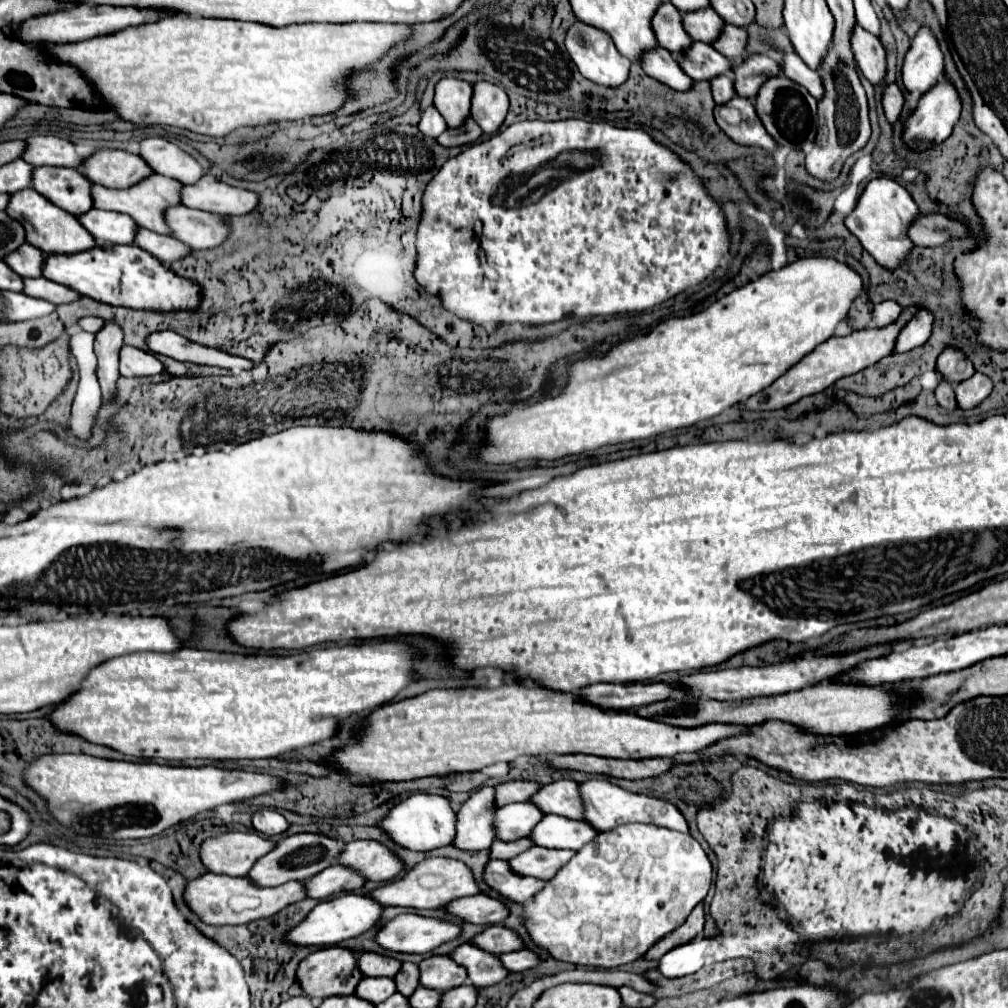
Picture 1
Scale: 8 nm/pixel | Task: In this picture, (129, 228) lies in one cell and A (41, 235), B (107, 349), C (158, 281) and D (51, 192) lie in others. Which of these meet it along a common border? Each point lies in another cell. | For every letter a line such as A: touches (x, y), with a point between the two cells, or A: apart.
A: touches (88, 231)
B: apart
C: touches (116, 244)
D: touches (86, 212)

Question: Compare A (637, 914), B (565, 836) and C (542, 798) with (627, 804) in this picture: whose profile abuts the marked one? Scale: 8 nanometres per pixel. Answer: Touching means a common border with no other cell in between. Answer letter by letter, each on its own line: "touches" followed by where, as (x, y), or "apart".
A: touches (647, 823)
B: touches (592, 824)
C: touches (582, 800)

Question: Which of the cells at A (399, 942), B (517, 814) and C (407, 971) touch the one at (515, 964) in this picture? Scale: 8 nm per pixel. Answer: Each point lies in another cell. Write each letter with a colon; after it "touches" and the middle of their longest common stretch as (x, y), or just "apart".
A: apart
B: apart
C: apart

